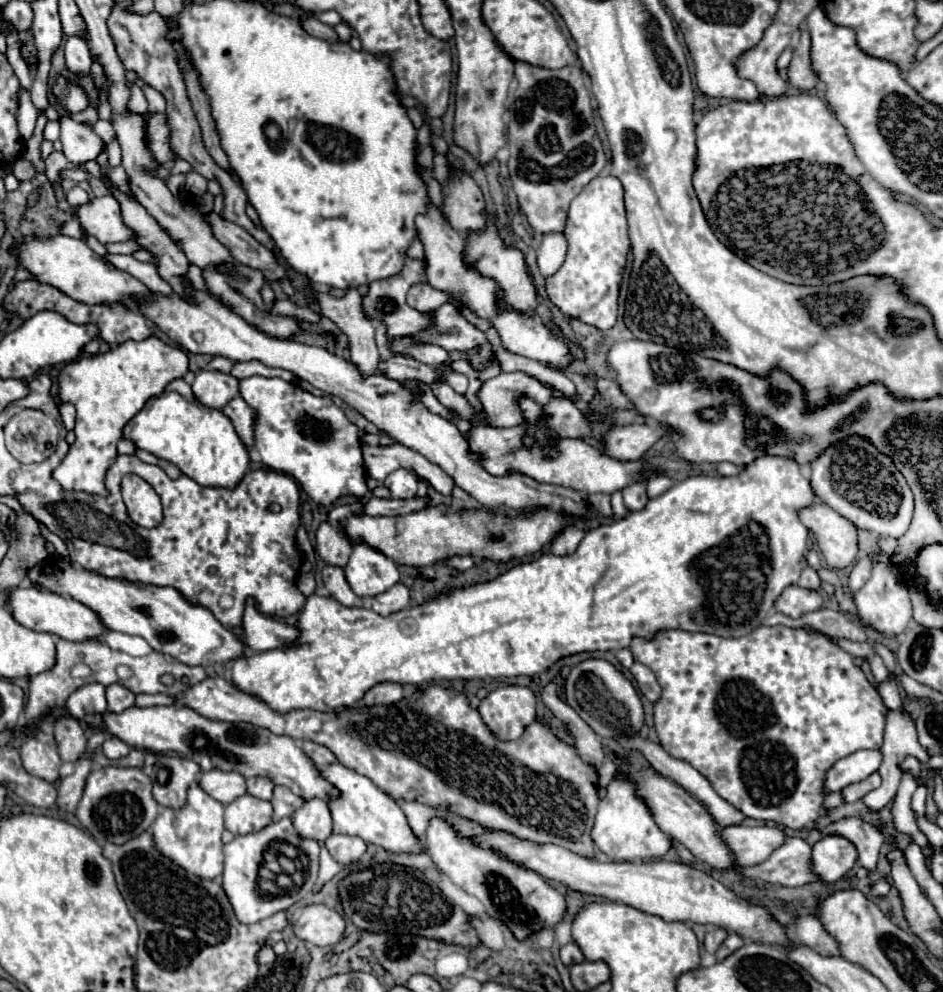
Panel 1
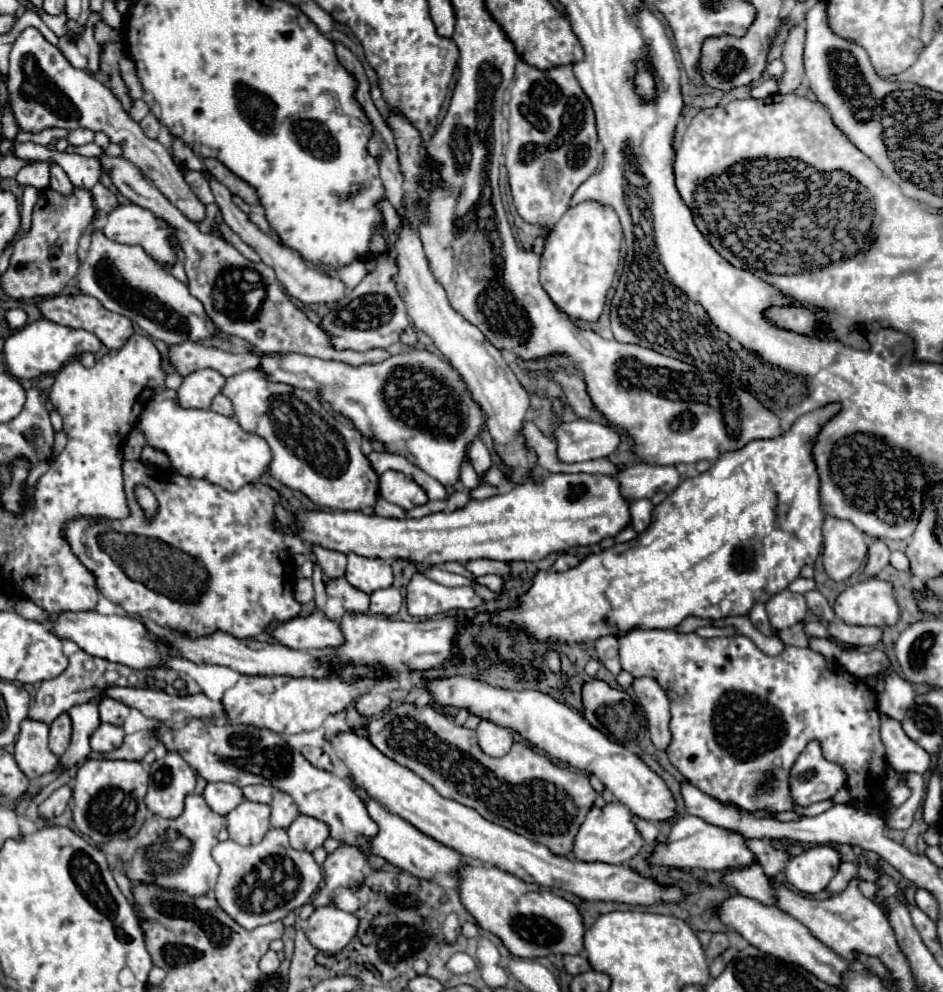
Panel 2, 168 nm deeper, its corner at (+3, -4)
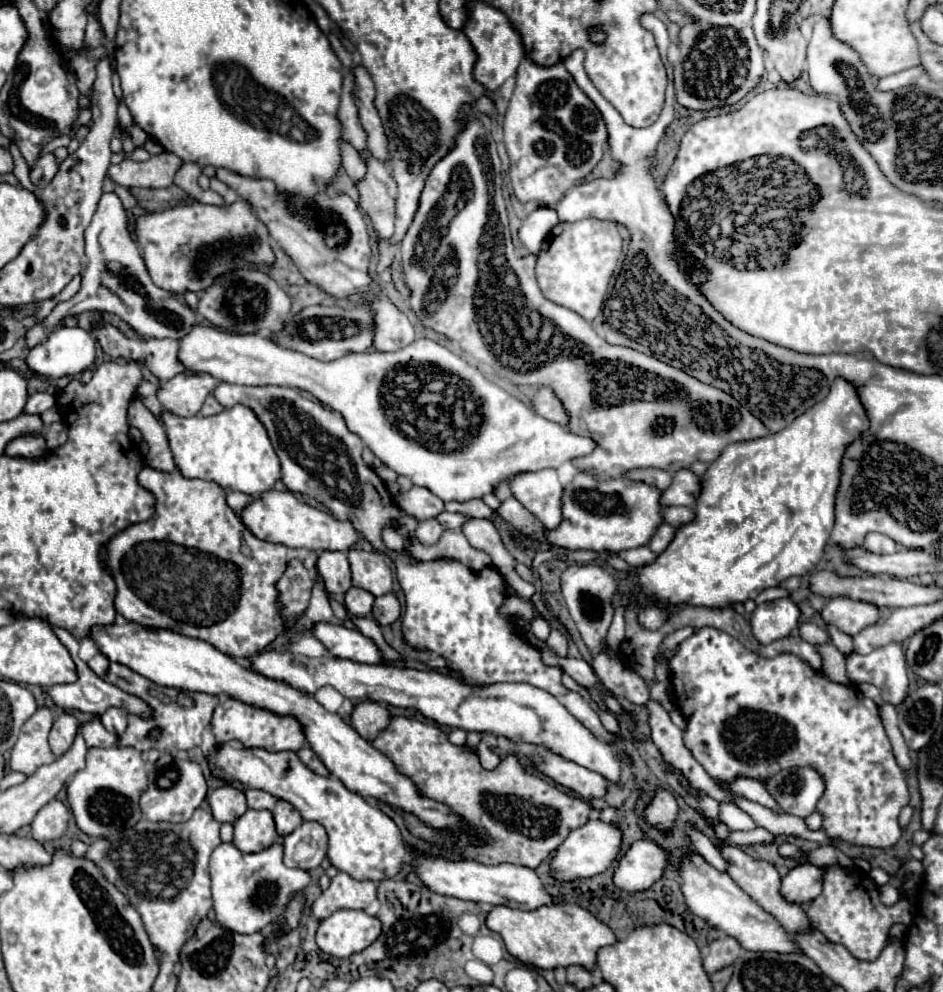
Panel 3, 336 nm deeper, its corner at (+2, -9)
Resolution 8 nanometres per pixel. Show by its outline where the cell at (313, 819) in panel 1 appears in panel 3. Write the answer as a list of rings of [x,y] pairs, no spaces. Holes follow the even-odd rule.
[[[303,821],[283,841],[285,865],[299,869],[315,869],[327,853],[327,831],[315,821]]]

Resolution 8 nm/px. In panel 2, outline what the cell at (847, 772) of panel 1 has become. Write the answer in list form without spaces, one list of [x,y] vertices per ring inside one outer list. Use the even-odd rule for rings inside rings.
[[[812,740],[790,770],[790,796],[800,806],[830,800],[844,784],[844,770],[822,756],[820,744]]]

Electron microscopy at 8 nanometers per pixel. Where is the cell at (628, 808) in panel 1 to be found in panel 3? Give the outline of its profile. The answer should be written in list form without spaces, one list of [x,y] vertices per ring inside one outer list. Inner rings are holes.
[[[601,819],[589,821],[583,827],[571,831],[569,837],[555,851],[555,857],[551,863],[553,875],[557,879],[571,881],[571,879],[585,879],[585,877],[593,877],[597,873],[603,873],[619,859],[621,845],[623,845],[623,831],[619,825],[603,823]]]

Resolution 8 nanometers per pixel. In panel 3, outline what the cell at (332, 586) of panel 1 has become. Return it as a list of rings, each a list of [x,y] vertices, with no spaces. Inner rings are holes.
[[[351,587],[345,593],[345,607],[355,617],[369,615],[371,607],[373,607],[373,601],[375,601],[375,597],[369,591],[363,591],[363,589],[357,589],[357,587]]]

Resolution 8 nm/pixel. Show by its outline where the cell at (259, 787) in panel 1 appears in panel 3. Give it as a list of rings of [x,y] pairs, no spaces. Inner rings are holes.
[[[247,789],[245,795],[247,795],[247,807],[251,807],[251,809],[269,809],[271,811],[271,807],[275,807],[275,803],[277,803],[277,799],[265,791]]]

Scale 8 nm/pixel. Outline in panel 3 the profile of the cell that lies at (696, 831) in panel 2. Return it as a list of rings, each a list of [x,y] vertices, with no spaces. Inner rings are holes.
[[[653,839],[635,841],[633,847],[621,857],[613,881],[619,889],[635,893],[649,889],[661,879],[663,869],[671,863],[671,853]]]

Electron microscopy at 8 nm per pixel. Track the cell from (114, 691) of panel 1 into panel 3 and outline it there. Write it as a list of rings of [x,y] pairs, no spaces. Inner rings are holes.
[[[109,707],[99,719],[107,731],[113,731],[117,735],[121,735],[127,727],[127,713],[123,709],[117,709],[117,707]]]

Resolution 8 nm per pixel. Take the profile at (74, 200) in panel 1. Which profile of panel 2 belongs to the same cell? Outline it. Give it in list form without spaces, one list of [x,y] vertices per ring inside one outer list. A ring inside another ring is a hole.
[[[50,164],[50,188],[62,194],[66,194],[66,190],[72,190],[72,182],[58,164]]]

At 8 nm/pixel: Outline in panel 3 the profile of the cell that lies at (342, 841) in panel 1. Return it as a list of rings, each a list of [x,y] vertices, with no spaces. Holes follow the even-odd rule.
[[[339,871],[329,887],[313,901],[311,915],[325,919],[339,909],[365,909],[377,895],[375,881],[357,881],[347,873]]]

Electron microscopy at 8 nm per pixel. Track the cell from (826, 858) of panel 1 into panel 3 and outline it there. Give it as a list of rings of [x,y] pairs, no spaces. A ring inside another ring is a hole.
[[[801,863],[793,867],[781,885],[781,893],[793,903],[811,903],[823,891],[823,869],[813,863]]]

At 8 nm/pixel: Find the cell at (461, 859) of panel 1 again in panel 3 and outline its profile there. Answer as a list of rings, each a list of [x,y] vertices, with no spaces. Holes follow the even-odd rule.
[[[561,897],[533,911],[521,911],[521,909],[511,909],[505,905],[495,905],[487,913],[485,925],[491,931],[501,935],[501,939],[507,945],[509,955],[513,955],[521,963],[527,963],[539,969],[581,965],[591,971],[595,967],[597,949],[603,945],[613,945],[617,941],[615,933],[607,925],[599,923],[583,907],[575,903],[567,903]]]

